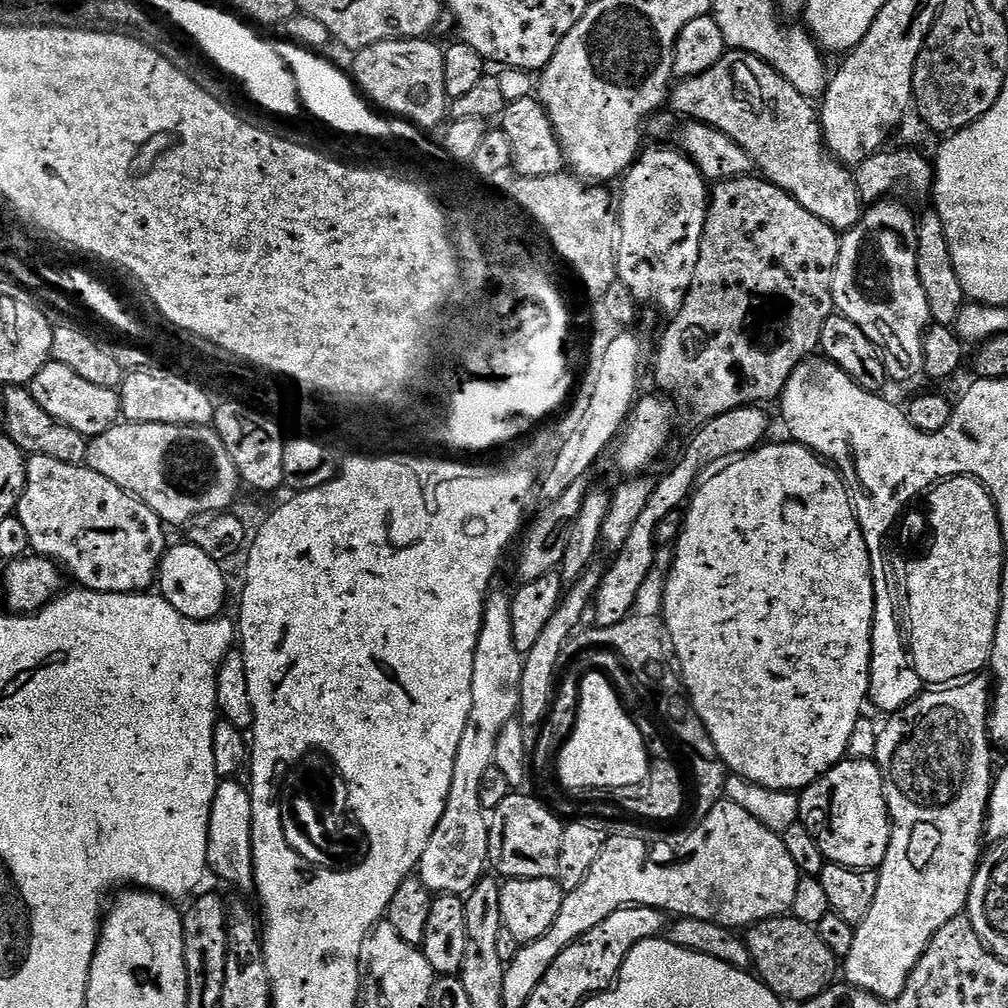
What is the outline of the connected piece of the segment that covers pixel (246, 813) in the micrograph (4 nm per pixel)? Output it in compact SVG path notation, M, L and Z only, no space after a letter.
M224 778L216 785L214 802L211 804L210 830L207 840L207 862L209 871L220 879L242 890L251 891L255 885L253 868L253 802L247 783L239 784L236 778Z

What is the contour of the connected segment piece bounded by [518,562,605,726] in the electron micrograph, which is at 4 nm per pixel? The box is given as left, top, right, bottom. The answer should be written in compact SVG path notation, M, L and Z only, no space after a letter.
M594 562L582 574L580 580L575 580L572 583L564 595L561 596L560 605L554 614L554 618L550 618L550 622L546 622L538 642L534 642L532 649L524 656L518 716L525 725L536 724L535 726L540 726L545 723L546 717L549 715L548 707L552 704L552 691L556 688L556 667L562 664L566 642L585 623L585 621L583 622L584 615L587 612L589 615L590 609L593 607L594 597L600 588L600 579L604 577L604 574L605 569L603 567L599 568L599 563Z

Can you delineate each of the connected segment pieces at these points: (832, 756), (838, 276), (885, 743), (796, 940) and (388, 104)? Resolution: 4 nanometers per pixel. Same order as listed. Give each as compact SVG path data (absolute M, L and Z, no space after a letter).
M768 442L754 452L747 452L725 463L721 467L725 468L717 476L710 477L708 481L705 479L693 491L686 504L680 536L674 543L676 553L672 556L672 569L664 584L662 619L668 628L667 639L672 640L676 660L680 663L683 691L692 701L698 718L702 718L710 738L714 738L717 757L727 769L750 783L772 791L799 793L848 756L850 734L854 734L854 726L862 719L863 712L860 711L864 704L866 708L870 638L874 622L874 582L870 550L866 550L866 538L862 538L858 518L848 497L848 487L839 472L801 444L787 443Z
M881 198L869 203L860 213L860 221L843 233L840 238L840 253L832 275L832 302L839 315L850 318L870 342L882 354L882 368L896 380L912 380L924 370L924 333L930 327L932 315L926 302L926 292L918 278L916 261L917 217L896 198Z
M977 674L963 682L953 683L951 686L941 686L935 690L924 691L926 692L922 693L921 696L919 693L913 698L901 712L891 713L887 717L888 725L885 728L883 725L879 729L878 750L874 759L884 779L884 797L888 803L888 815L892 818L892 837L890 838L890 846L886 850L886 858L880 863L878 869L878 894L874 894L874 902L870 906L866 918L862 923L855 925L854 946L850 946L850 954L843 957L842 960L842 976L847 983L854 988L861 988L864 992L869 992L880 1000L889 1002L899 1001L914 966L918 966L918 958L922 958L926 946L930 946L930 938L934 938L934 934L938 934L938 930L942 930L942 926L946 926L946 922L950 922L956 916L961 915L968 907L968 895L976 877L976 869L982 860L980 839L983 841L986 836L988 799L992 793L992 781L994 779L994 767L992 768L992 751L994 751L994 748L988 739L988 714L992 707L994 692L990 687L989 677L984 674Z
M791 914L760 920L751 925L747 929L746 939L755 975L781 1001L813 1000L827 988L833 987L837 979L838 958L826 950L813 925L802 922Z
M428 38L379 40L374 46L361 48L355 53L353 60L356 61L352 64L351 75L359 91L377 109L385 108L385 113L407 120L421 130L436 128L440 123L443 125L450 112L450 101L446 94L446 78L440 68L444 48L441 45L431 44L432 42Z

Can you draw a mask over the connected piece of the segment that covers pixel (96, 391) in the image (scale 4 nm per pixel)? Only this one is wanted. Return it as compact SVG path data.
M49 360L46 366L42 366L42 370L38 370L38 374L32 379L30 391L34 402L38 402L38 406L42 406L46 414L50 414L50 418L89 438L102 435L121 419L120 393L117 389L85 382L79 374L74 374L74 370L62 366L62 362L57 360Z

